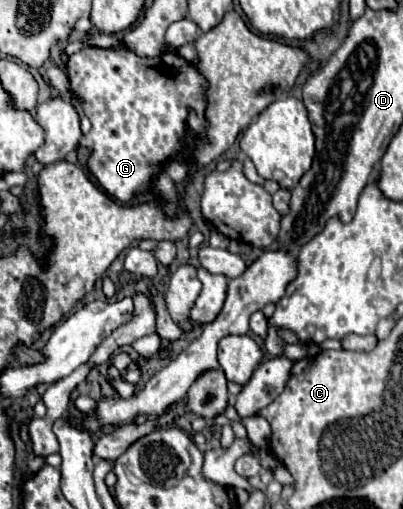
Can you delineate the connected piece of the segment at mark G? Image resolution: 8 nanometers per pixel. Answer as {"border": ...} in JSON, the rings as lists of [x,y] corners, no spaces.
{"border":[[[126,46],[120,48],[82,48],[80,52],[68,56],[66,70],[68,70],[68,90],[80,102],[82,112],[90,118],[92,130],[80,140],[80,146],[90,150],[88,170],[100,184],[100,188],[116,198],[118,202],[126,204],[134,198],[134,194],[144,194],[150,188],[150,182],[158,178],[162,164],[180,152],[186,128],[188,128],[188,110],[196,110],[196,114],[204,120],[206,114],[206,90],[208,80],[184,58],[178,58],[178,64],[172,66],[172,54],[166,52],[166,68],[152,66],[146,58],[140,58],[136,52],[128,50]]]}

